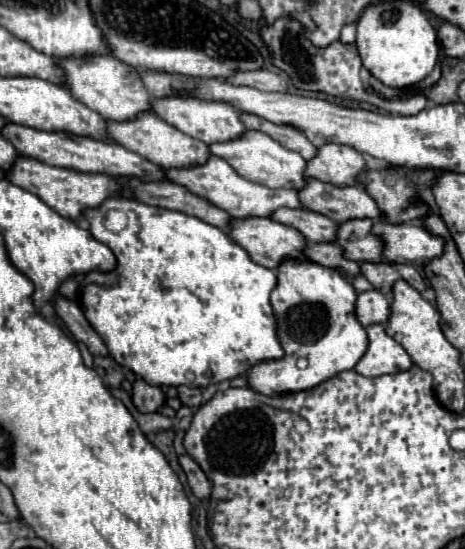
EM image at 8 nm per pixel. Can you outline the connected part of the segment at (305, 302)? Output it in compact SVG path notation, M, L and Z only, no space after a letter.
M309 260L283 262L277 270L277 286L271 292L271 304L285 356L255 364L247 374L249 386L265 396L281 396L315 388L339 372L353 370L369 344L367 332L355 316L355 300L355 288L337 270Z

